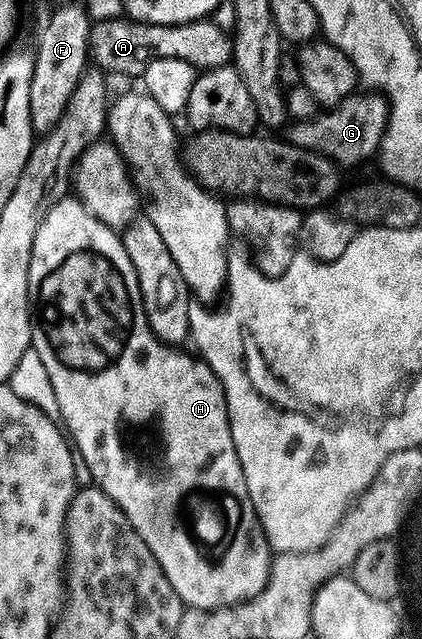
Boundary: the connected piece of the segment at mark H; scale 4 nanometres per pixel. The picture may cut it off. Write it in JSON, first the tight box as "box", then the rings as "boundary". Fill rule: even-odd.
{"box":[28,197,274,611],"boundary":[[[65,197],[58,201],[58,205],[54,205],[46,213],[46,217],[42,217],[42,225],[38,225],[38,233],[34,233],[34,249],[30,253],[30,269],[28,270],[28,280],[30,281],[30,293],[28,300],[32,303],[32,345],[31,348],[36,350],[42,362],[46,365],[47,376],[50,377],[50,386],[54,389],[54,396],[57,402],[57,413],[59,422],[62,424],[63,430],[66,432],[75,454],[78,456],[82,467],[91,475],[91,482],[106,493],[106,497],[110,497],[110,501],[114,501],[114,505],[118,505],[118,509],[122,509],[122,513],[126,513],[126,517],[130,521],[130,525],[134,525],[134,529],[138,533],[138,537],[142,537],[142,541],[146,541],[146,545],[150,549],[150,553],[154,553],[154,557],[158,561],[158,565],[162,565],[162,573],[166,573],[166,581],[170,581],[170,585],[174,585],[174,593],[178,593],[178,597],[184,602],[185,608],[194,610],[212,610],[216,611],[219,607],[232,607],[238,603],[246,602],[248,599],[254,598],[258,593],[262,593],[262,589],[268,583],[268,574],[272,568],[272,560],[274,552],[268,545],[268,539],[264,536],[264,530],[260,524],[260,518],[256,516],[254,505],[250,501],[250,493],[246,489],[246,477],[242,473],[242,465],[238,461],[238,453],[234,449],[234,437],[230,433],[230,421],[228,420],[228,410],[226,409],[226,397],[222,385],[218,381],[218,377],[207,367],[203,359],[195,354],[187,355],[186,352],[180,351],[179,346],[163,343],[158,339],[155,333],[150,329],[148,318],[144,312],[144,307],[140,304],[140,290],[138,289],[138,277],[134,273],[134,265],[130,265],[130,257],[126,257],[126,249],[124,248],[124,240],[113,228],[107,227],[102,221],[98,221],[98,217],[94,217],[94,213],[90,213],[90,209],[86,209],[86,205],[82,205],[79,199],[75,197]]]}

